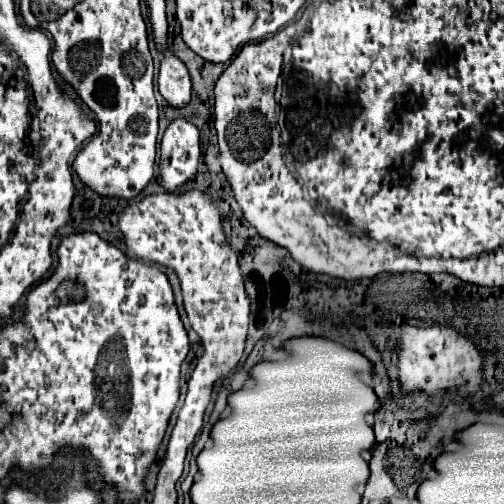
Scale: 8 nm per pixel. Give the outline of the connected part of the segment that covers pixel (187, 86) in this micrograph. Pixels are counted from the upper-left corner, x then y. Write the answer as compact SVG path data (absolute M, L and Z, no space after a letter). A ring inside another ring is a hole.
M163 52L159 72L159 92L173 108L183 108L191 102L191 78L185 64L171 52Z

